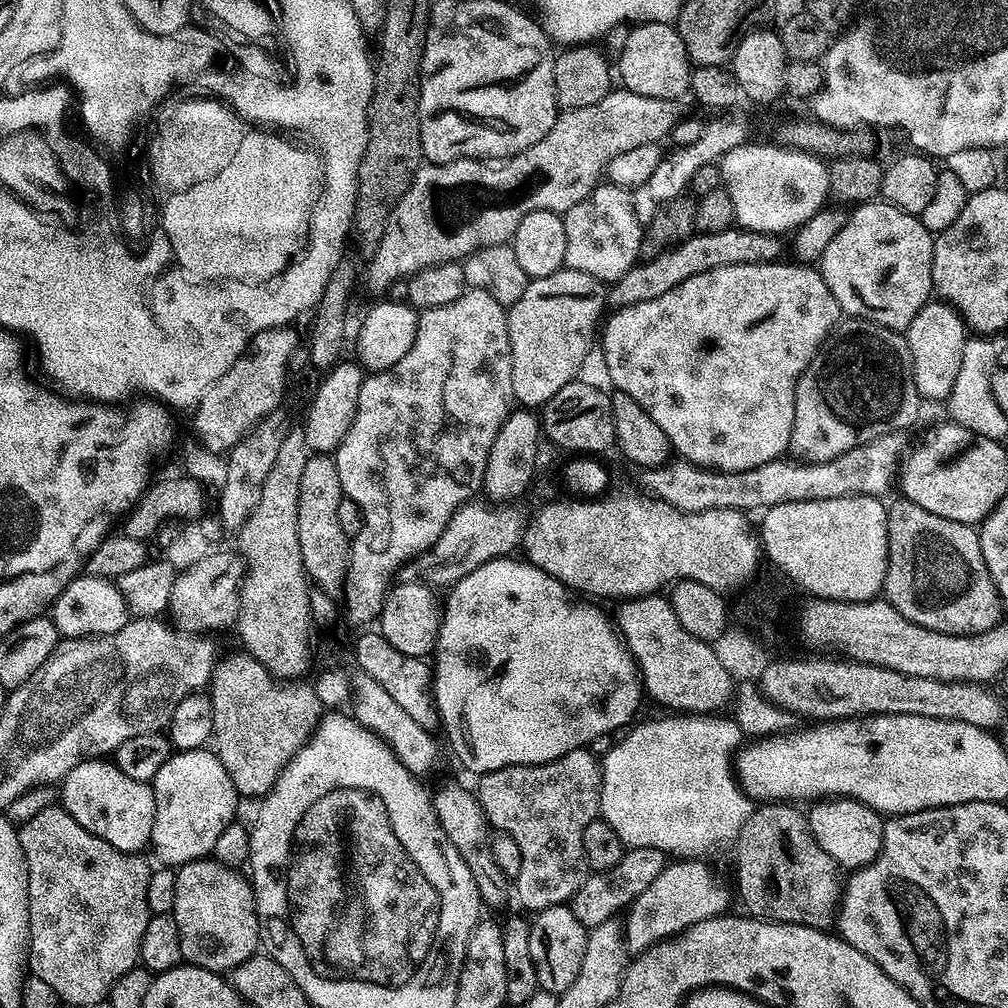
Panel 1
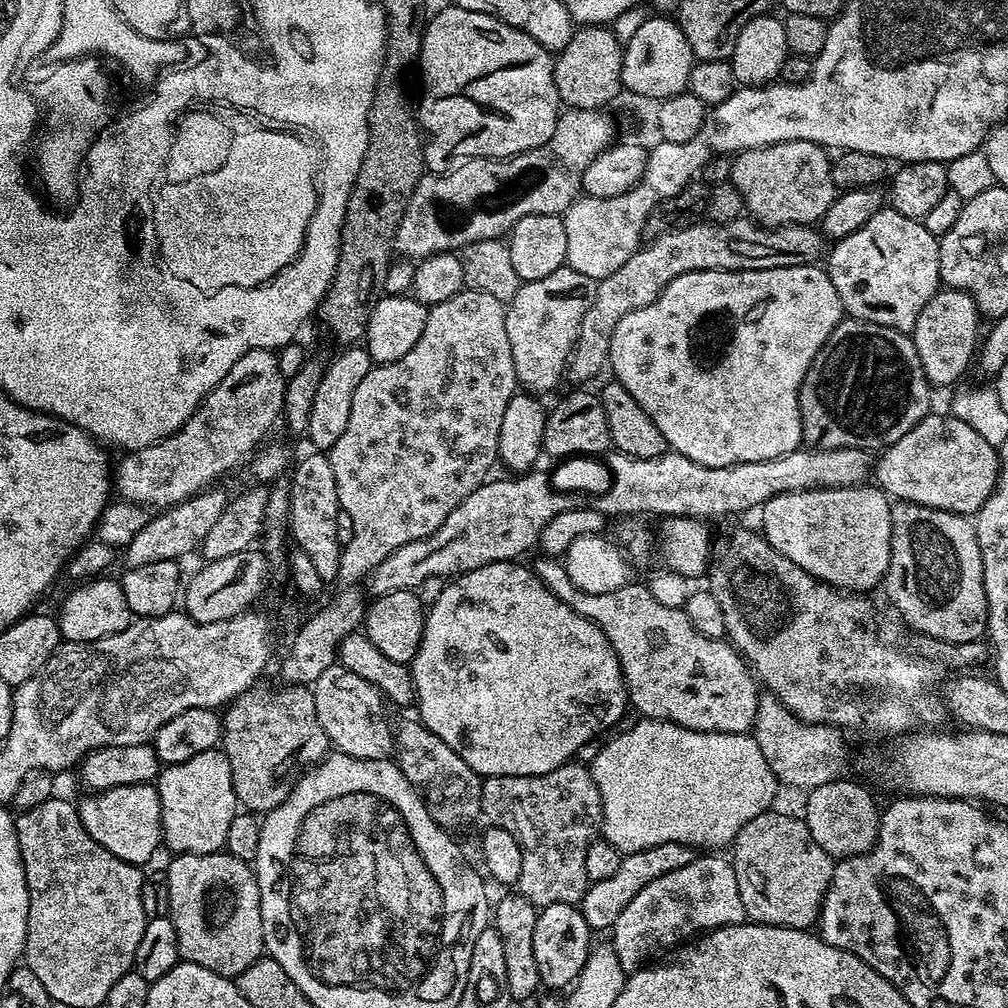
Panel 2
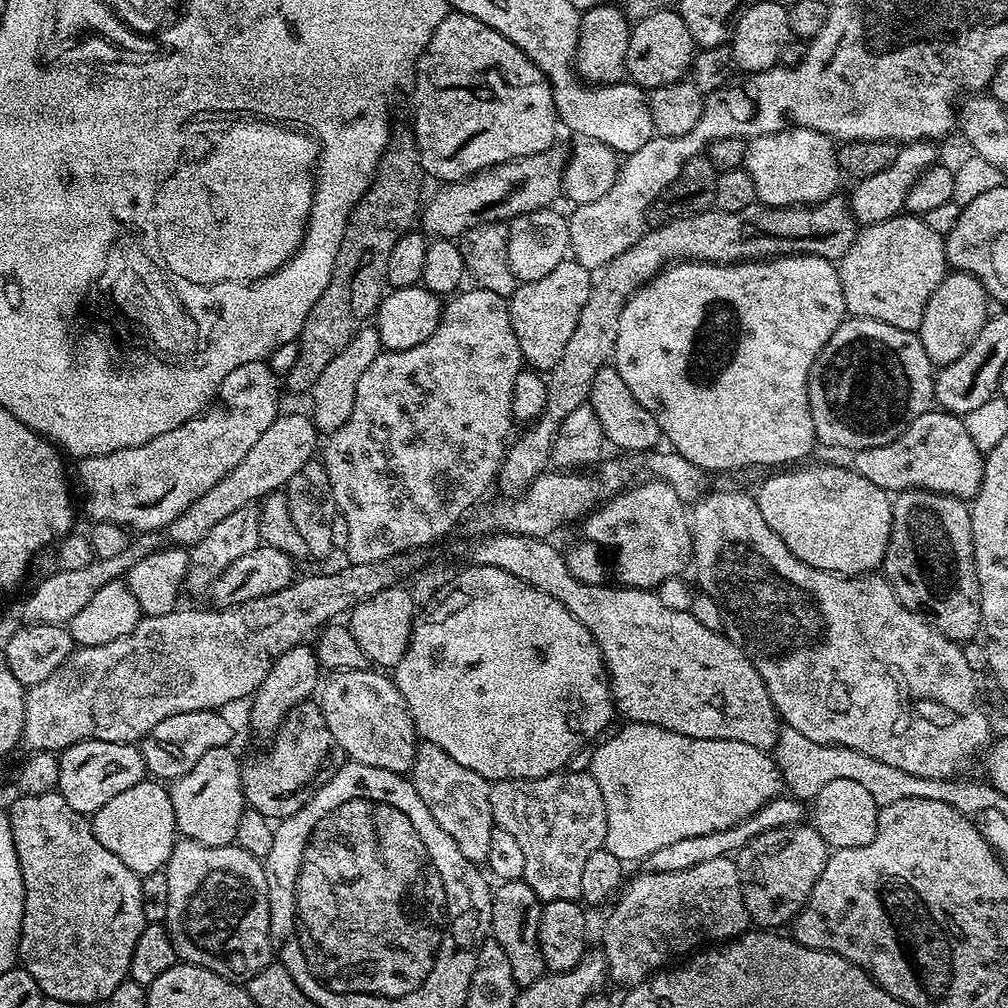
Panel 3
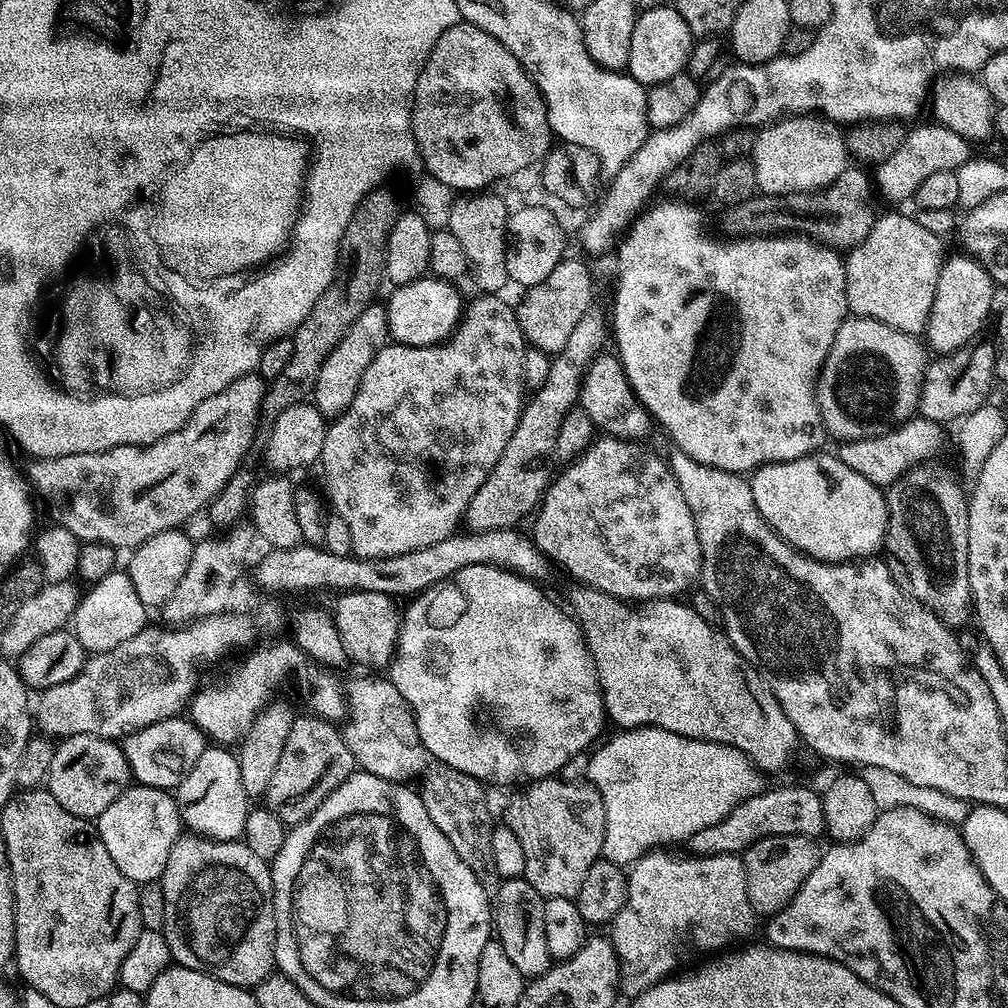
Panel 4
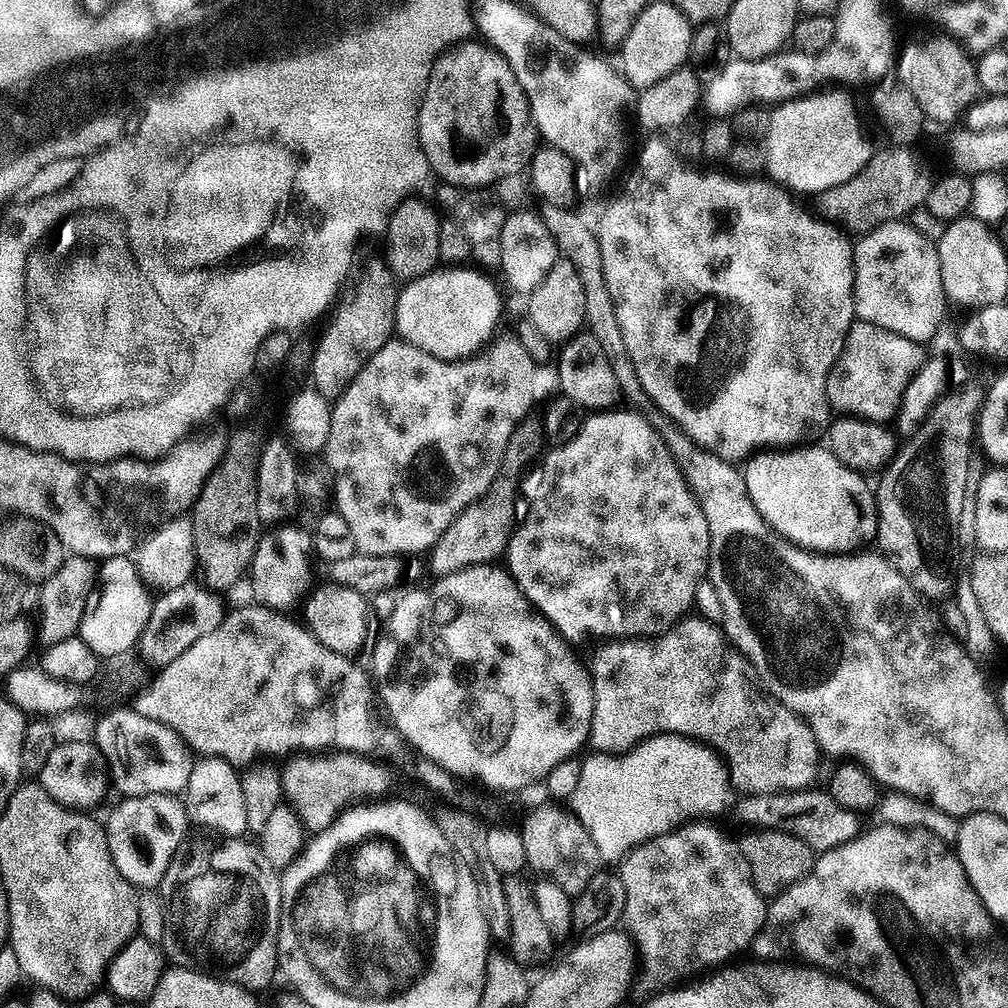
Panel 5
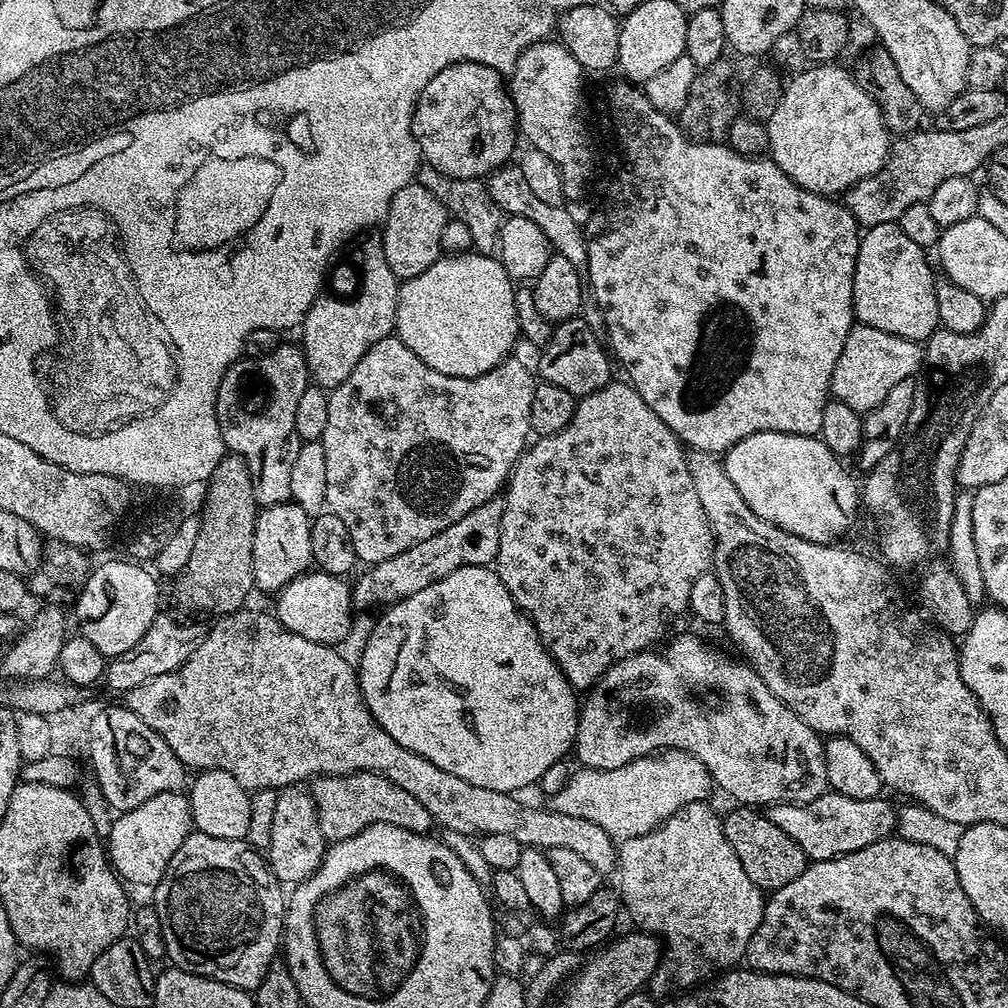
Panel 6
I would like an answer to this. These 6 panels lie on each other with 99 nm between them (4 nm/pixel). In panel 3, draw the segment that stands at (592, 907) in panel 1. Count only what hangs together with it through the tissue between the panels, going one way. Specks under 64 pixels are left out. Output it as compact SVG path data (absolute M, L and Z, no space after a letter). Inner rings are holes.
M783 794L766 802L756 813L750 814L744 821L738 822L729 829L715 830L710 834L698 834L698 838L682 838L678 842L670 842L670 846L662 846L662 850L654 850L646 861L649 872L673 872L674 870L690 870L690 866L699 866L701 862L714 862L714 858L731 857L739 852L750 838L762 834L766 830L774 830L782 826L801 823L805 819L806 808L801 801L791 795Z

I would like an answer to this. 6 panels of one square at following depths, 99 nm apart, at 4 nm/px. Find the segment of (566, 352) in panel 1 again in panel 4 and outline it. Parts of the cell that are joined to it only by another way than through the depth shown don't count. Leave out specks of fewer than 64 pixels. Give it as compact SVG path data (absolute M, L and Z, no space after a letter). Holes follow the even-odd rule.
M565 258L558 262L558 266L554 266L554 270L546 277L546 282L538 282L538 286L527 289L523 295L524 301L518 304L516 316L520 319L520 329L524 331L525 341L543 352L559 354L570 339L574 326L578 326L578 321L583 316L589 315L591 308L588 307L592 304L592 274L582 261Z

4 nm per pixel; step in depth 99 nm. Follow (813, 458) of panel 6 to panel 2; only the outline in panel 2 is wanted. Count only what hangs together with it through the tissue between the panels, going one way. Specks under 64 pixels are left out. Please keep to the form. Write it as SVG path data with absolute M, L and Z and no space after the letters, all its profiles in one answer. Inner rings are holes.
M868 487L778 494L759 509L762 535L778 554L786 554L815 580L849 594L867 593L883 581L892 557L892 504L879 487Z

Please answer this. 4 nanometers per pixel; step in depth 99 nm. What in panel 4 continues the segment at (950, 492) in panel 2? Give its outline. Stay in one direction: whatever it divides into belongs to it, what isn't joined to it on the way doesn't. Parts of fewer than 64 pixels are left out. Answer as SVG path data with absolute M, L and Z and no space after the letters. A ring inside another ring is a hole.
M923 418L905 420L903 424L882 433L861 440L850 440L839 445L838 455L842 463L850 466L854 474L862 474L866 482L875 484L877 488L887 489L904 472L909 472L914 465L923 463L936 448L940 440L941 425Z

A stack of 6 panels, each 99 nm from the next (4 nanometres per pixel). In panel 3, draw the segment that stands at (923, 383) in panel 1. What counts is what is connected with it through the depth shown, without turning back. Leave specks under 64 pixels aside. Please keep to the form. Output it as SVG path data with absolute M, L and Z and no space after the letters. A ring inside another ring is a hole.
M955 270L945 275L944 281L930 294L930 302L926 302L926 310L922 314L922 322L918 329L918 335L926 354L932 359L933 365L943 366L952 364L978 338L982 326L990 315L990 297L984 287L965 272Z

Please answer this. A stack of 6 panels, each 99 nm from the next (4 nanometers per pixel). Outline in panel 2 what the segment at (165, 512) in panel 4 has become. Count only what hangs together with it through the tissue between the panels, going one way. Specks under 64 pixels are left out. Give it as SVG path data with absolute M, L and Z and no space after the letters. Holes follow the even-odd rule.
M255 348L254 350L241 354L237 360L232 361L232 365L230 366L230 374L226 374L226 378L222 378L222 382L218 382L218 386L212 390L211 394L207 398L205 398L203 405L197 408L196 413L194 413L194 415L192 415L191 418L184 423L183 428L181 428L179 432L174 432L171 436L167 436L166 439L160 440L157 444L146 446L145 448L140 449L139 452L128 452L127 455L125 455L125 460L122 461L117 468L115 465L114 488L115 491L116 488L118 491L120 491L119 499L129 504L143 504L145 506L151 506L156 510L163 510L166 508L171 508L173 504L181 504L183 500L190 499L190 497L196 495L196 493L204 491L204 489L209 487L209 485L211 485L213 482L219 481L216 479L218 479L223 472L230 471L240 459L243 461L245 458L251 457L253 453L257 451L258 445L261 443L261 441L265 439L263 436L271 430L272 423L274 423L275 420L279 421L281 419L284 411L285 383L286 379L279 372L279 362L277 357L273 355L269 349Z

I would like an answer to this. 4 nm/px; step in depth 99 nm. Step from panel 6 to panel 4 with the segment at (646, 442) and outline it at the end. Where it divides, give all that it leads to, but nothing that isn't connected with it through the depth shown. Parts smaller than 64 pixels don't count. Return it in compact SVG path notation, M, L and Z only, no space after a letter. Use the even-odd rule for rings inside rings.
M607 434L593 439L591 446L581 456L577 456L575 460L571 461L565 467L568 469L557 480L555 477L549 483L548 491L544 493L544 498L538 505L538 511L531 521L533 524L530 539L536 545L536 549L543 552L551 563L553 560L558 567L565 568L580 583L577 585L587 586L595 592L604 592L623 602L651 602L680 598L683 597L684 591L687 593L693 587L692 583L700 580L700 543L698 542L698 530L694 526L694 514L690 514L690 506L686 506L686 498L682 498L682 490L678 486L674 474L668 468L667 459L661 453L659 456L658 453L643 448L644 446L643 443L635 440L620 440L617 436Z

